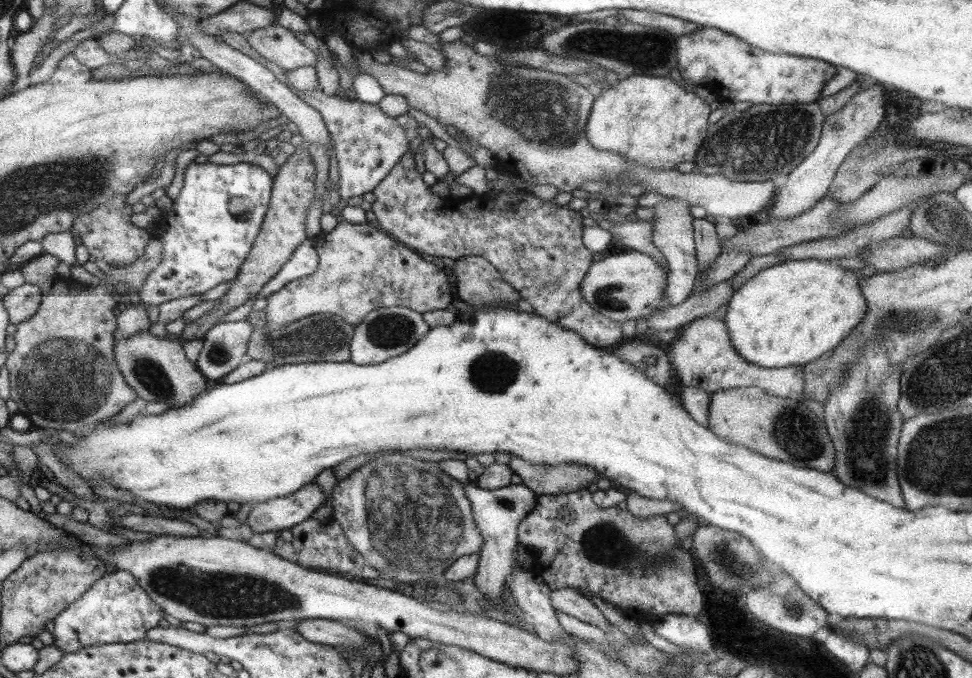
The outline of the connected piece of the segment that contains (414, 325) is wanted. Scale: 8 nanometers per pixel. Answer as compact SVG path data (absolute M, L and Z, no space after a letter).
M384 307L369 312L358 326L355 326L350 342L350 361L357 365L380 364L390 358L398 357L410 350L416 342L423 340L431 326L424 321L421 312L410 308Z

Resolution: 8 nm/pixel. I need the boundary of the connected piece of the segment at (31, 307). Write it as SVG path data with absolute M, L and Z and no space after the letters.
M25 282L22 286L10 290L3 299L9 322L17 325L32 318L40 306L41 300L42 289L38 285Z

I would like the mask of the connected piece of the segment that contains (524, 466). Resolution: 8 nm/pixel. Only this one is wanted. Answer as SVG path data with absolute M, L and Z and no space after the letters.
M512 455L508 465L538 497L588 489L592 482L597 482L600 478L594 467L576 463L532 464L520 456Z

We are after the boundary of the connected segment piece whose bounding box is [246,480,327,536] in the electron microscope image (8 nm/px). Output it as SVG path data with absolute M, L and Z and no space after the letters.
M314 480L295 494L252 505L246 522L257 536L263 532L291 529L309 519L326 500L324 489Z

